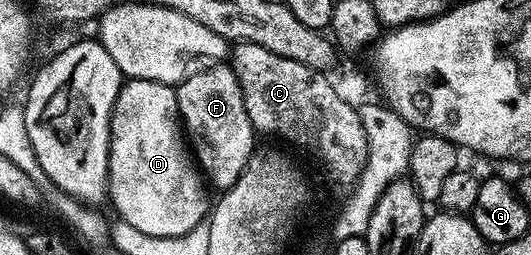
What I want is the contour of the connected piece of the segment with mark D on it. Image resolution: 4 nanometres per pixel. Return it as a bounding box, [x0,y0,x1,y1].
[107,79,209,237]

